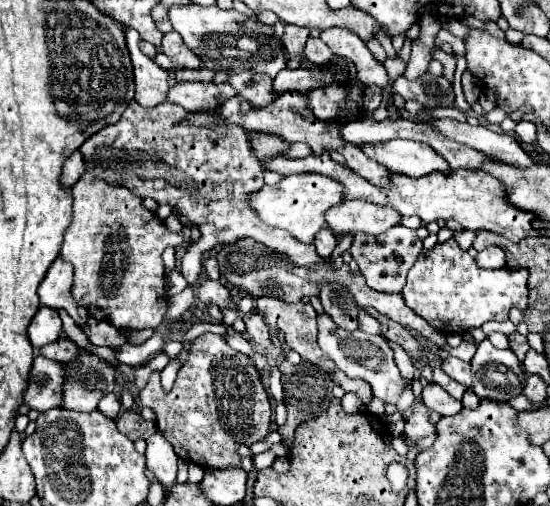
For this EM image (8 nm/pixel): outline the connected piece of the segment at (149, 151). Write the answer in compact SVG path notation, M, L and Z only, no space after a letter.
M131 101L115 125L107 125L105 129L91 135L79 147L79 151L83 155L85 171L93 171L93 175L105 179L109 185L127 187L141 199L153 197L159 205L167 203L187 223L197 225L201 239L191 245L181 259L181 273L189 285L197 285L199 281L199 273L195 271L201 269L201 257L205 251L217 243L233 243L241 237L251 237L271 249L277 249L279 253L287 253L291 263L297 267L313 267L319 263L321 267L311 273L311 281L321 281L325 277L329 281L337 281L347 291L351 291L361 307L377 309L381 315L401 323L407 329L415 329L419 335L439 347L445 343L445 335L417 317L417 313L405 305L401 295L369 289L361 275L357 279L351 277L349 267L341 267L339 271L329 273L329 265L317 257L313 245L301 245L299 241L293 241L289 233L265 225L245 201L251 191L257 191L263 185L263 167L253 153L249 135L235 125L229 125L229 129L189 129L189 125L177 125L185 113L185 109L173 103L141 107L137 101Z

